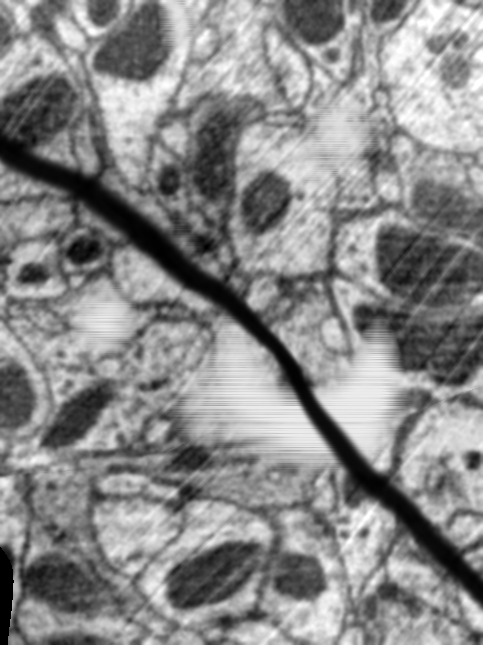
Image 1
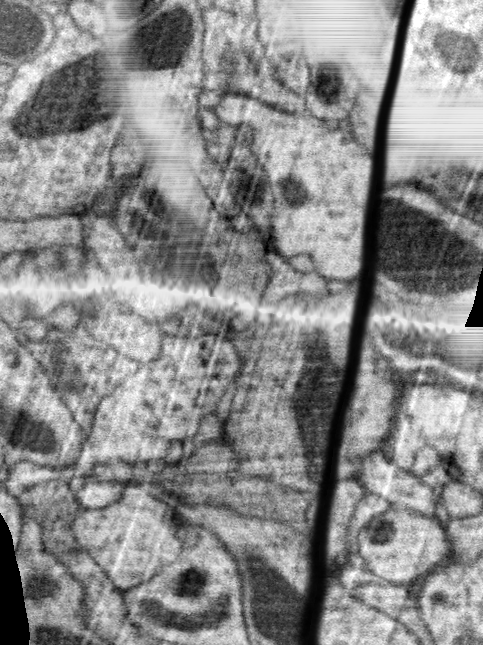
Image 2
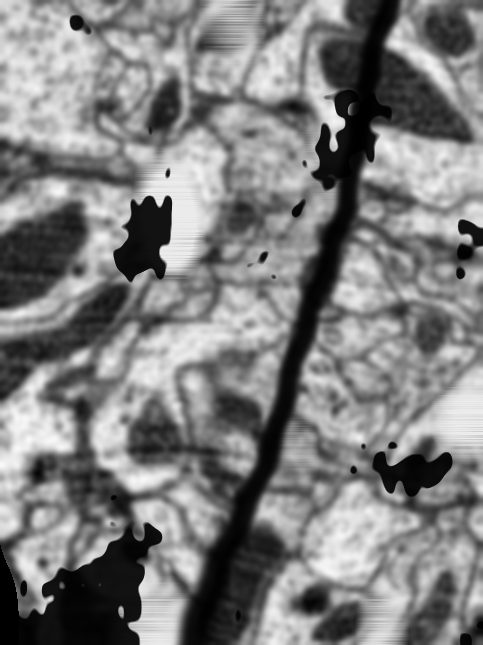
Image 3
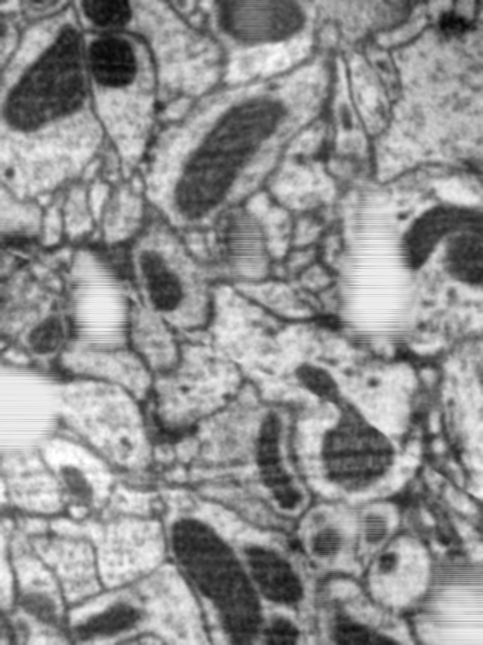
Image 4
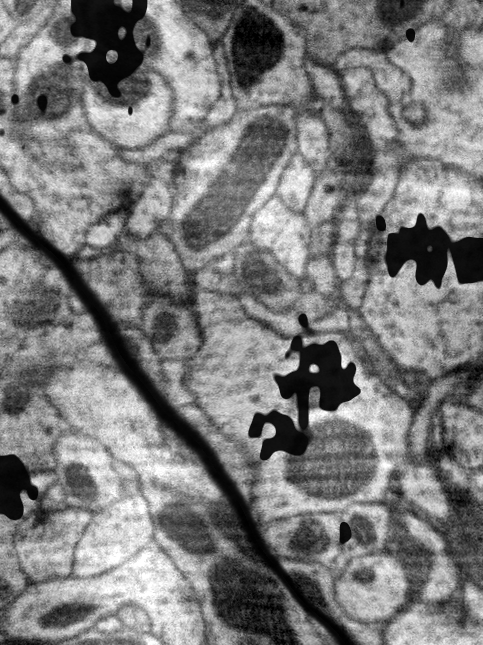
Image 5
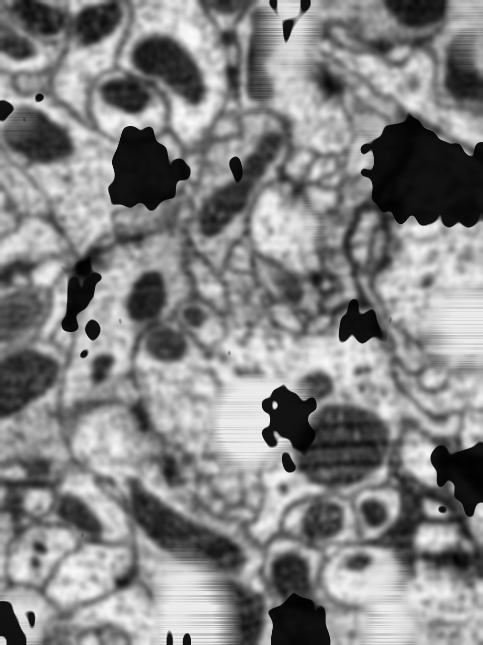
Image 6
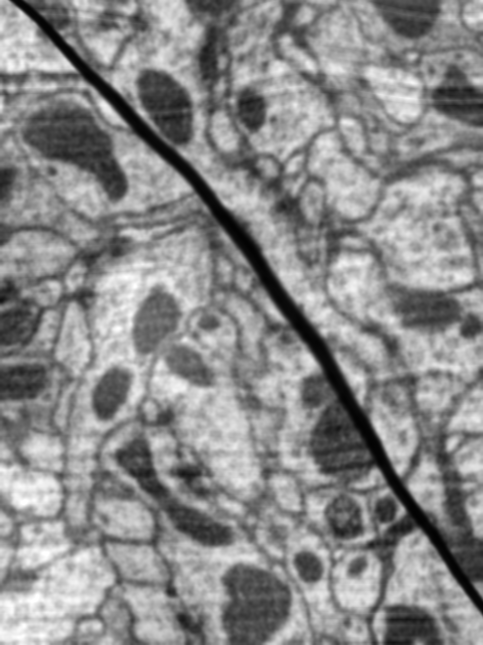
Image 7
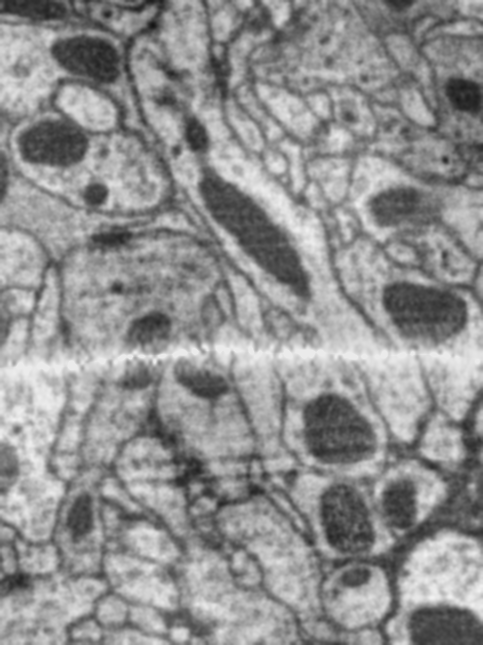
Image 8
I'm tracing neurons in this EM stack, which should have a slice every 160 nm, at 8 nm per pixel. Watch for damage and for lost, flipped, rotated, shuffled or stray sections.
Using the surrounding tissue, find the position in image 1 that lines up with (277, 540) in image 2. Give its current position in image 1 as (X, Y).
(291, 509)

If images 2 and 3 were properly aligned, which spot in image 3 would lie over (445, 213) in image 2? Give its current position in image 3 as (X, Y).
(14, 213)

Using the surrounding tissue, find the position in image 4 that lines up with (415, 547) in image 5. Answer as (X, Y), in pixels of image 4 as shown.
(430, 538)

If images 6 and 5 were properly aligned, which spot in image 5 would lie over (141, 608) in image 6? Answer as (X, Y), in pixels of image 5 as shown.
(155, 572)

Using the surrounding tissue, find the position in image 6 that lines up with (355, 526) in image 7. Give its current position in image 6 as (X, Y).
(344, 525)

